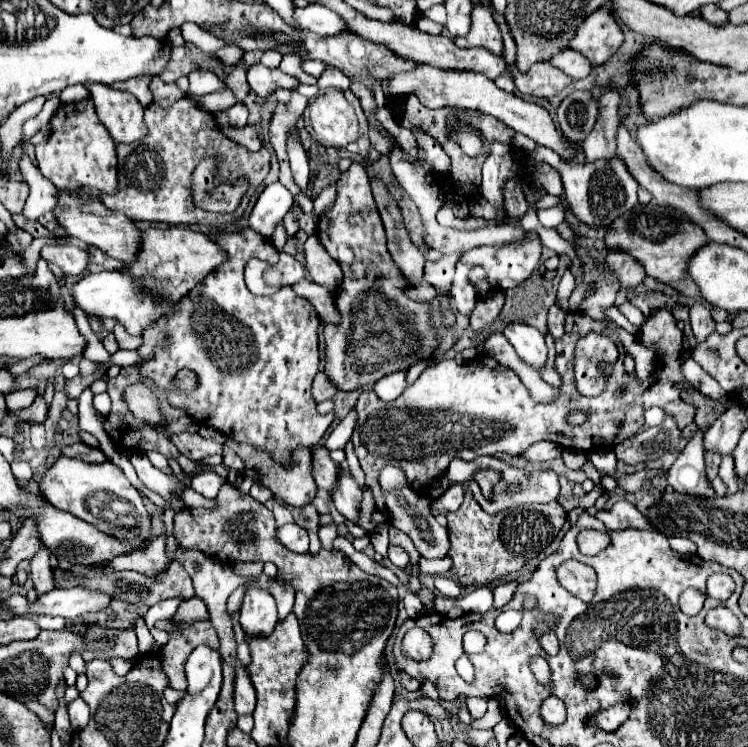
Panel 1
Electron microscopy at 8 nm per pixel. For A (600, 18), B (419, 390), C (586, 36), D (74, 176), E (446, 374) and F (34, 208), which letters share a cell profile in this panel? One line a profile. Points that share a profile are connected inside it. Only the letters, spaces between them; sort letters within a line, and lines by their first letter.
A C
B E
D
F

